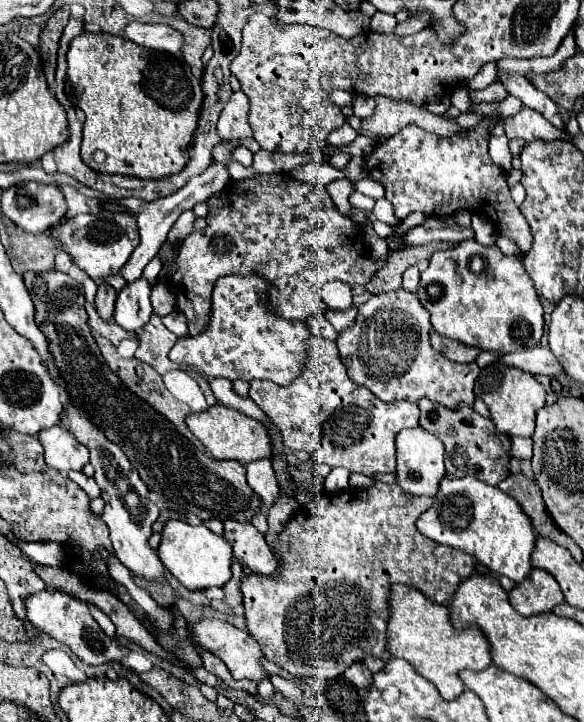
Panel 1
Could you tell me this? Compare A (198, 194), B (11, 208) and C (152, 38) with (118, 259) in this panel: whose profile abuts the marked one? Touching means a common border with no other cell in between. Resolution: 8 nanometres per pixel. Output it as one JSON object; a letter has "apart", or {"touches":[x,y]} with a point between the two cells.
{"A":{"touches":[137,244]},"B":{"touches":[56,225]},"C":"apart"}

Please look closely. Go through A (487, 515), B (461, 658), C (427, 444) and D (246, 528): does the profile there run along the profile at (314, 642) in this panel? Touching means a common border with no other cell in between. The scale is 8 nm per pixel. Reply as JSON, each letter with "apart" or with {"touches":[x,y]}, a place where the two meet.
{"A":{"touches":[441,543]},"B":{"touches":[389,606]},"C":{"touches":[412,493]},"D":{"touches":[267,575]}}

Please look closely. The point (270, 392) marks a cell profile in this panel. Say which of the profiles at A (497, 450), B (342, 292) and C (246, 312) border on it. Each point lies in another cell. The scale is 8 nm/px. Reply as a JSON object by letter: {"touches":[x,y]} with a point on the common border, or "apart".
{"A":{"touches":[418,413]},"B":"apart","C":{"touches":[299,372]}}

